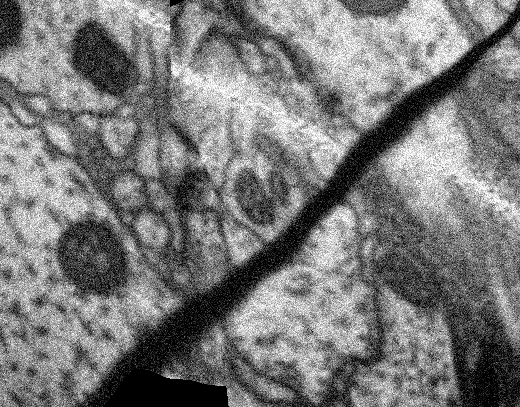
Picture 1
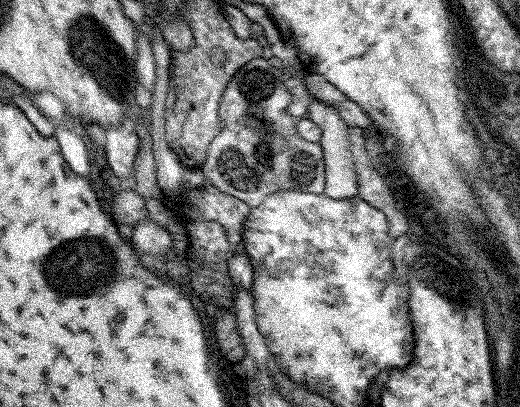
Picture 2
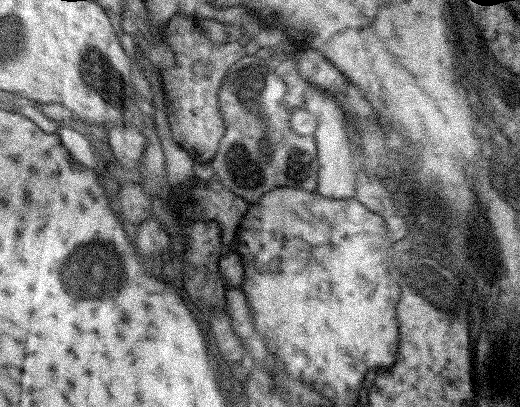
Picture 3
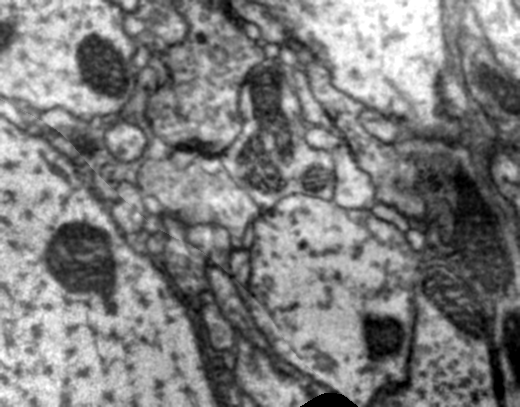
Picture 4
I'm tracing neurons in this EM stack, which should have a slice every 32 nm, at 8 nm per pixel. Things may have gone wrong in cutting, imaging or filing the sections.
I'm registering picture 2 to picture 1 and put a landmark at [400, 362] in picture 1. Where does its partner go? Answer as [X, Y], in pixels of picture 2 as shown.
[434, 366]

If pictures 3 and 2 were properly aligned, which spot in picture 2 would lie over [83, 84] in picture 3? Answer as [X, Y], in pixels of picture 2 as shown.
[72, 59]

